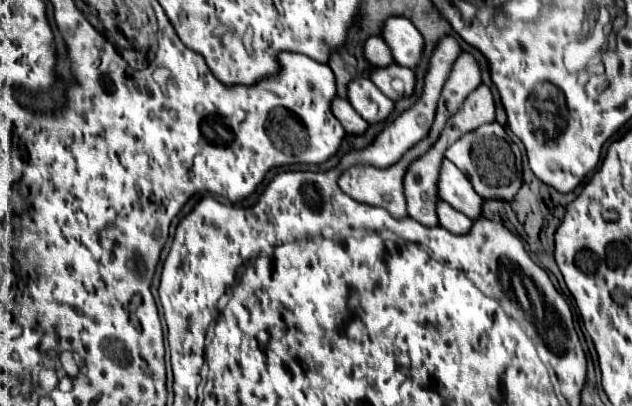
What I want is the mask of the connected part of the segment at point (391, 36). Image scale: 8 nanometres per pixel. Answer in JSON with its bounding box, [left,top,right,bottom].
[382,17,424,69]

